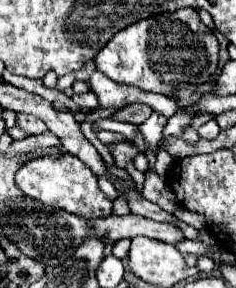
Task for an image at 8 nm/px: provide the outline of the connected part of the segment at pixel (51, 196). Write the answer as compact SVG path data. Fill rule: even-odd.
M64 153L60 157L40 157L24 163L16 173L16 187L28 197L34 197L52 207L60 207L84 219L106 217L112 213L112 201L100 191L96 175L90 171L88 165L84 165L70 153Z

